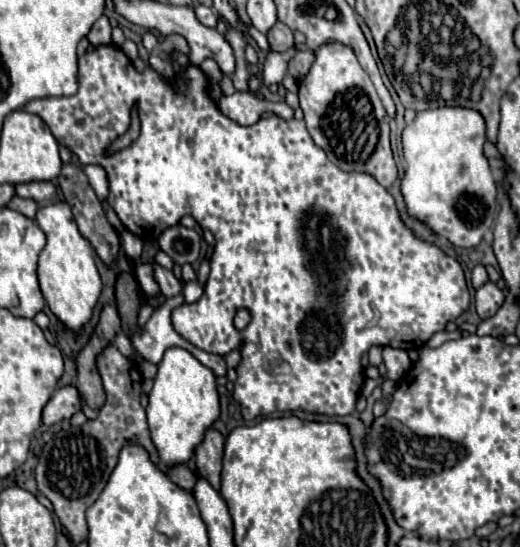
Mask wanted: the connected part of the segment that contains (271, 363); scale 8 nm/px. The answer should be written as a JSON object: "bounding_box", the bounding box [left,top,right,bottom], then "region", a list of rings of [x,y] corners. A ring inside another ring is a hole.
{"bounding_box":[24,46,470,422],"region":[[[98,46],[92,52],[86,52],[82,58],[78,58],[78,92],[74,96],[50,96],[50,98],[38,98],[28,102],[24,108],[30,114],[36,114],[44,120],[44,124],[50,128],[58,144],[64,144],[68,150],[72,150],[80,164],[98,164],[106,170],[108,176],[108,204],[114,208],[122,224],[136,234],[146,244],[154,244],[158,236],[168,228],[176,226],[182,216],[190,214],[196,218],[196,222],[202,228],[208,228],[214,238],[214,254],[210,258],[210,276],[204,284],[204,294],[196,304],[182,304],[172,312],[172,324],[174,330],[184,336],[194,346],[200,346],[204,352],[212,352],[218,356],[224,356],[240,346],[240,342],[246,342],[242,348],[242,362],[238,366],[238,380],[234,386],[234,400],[242,408],[242,416],[246,422],[256,420],[260,416],[268,416],[272,412],[292,412],[292,410],[306,410],[326,416],[346,416],[354,412],[356,400],[360,396],[362,384],[364,384],[364,370],[360,366],[360,358],[364,352],[368,352],[370,346],[392,346],[402,350],[414,350],[424,346],[436,332],[442,332],[448,322],[454,322],[462,312],[468,310],[470,294],[466,286],[466,278],[462,272],[462,266],[446,256],[440,248],[436,248],[430,242],[420,242],[412,230],[408,230],[402,220],[398,218],[398,210],[394,204],[394,198],[390,192],[380,186],[370,174],[360,172],[344,172],[336,164],[332,164],[326,154],[312,142],[306,126],[302,120],[282,120],[278,116],[260,118],[252,126],[240,126],[238,122],[224,116],[218,108],[218,104],[210,96],[210,82],[208,76],[202,72],[202,68],[188,64],[184,72],[176,74],[172,80],[160,76],[156,70],[146,68],[144,72],[136,72],[128,56],[118,46]],[[132,106],[138,106],[140,116],[140,138],[136,138],[128,148],[120,150],[114,156],[106,154],[108,144],[122,136],[132,122]],[[246,308],[250,312],[250,324],[244,330],[236,330],[234,326],[234,314]]]}

